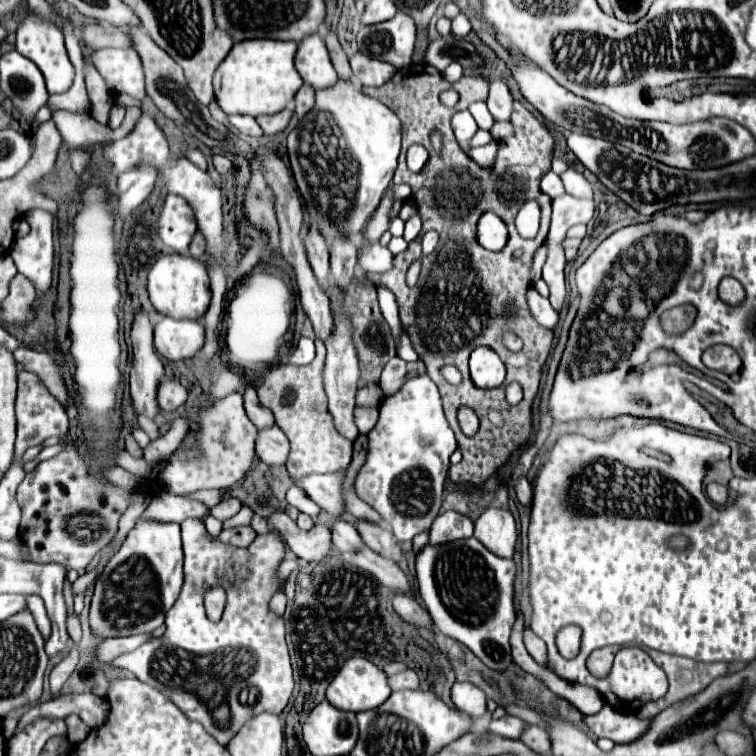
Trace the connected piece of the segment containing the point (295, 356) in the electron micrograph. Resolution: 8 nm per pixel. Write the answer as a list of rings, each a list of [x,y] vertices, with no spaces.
[[[301,338],[297,348],[295,348],[295,352],[291,354],[289,362],[301,366],[301,364],[309,364],[313,358],[315,358],[315,344],[313,344],[313,340],[311,338]]]

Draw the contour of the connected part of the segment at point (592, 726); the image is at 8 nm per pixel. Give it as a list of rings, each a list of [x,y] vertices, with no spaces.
[[[605,704],[603,710],[593,715],[584,715],[583,722],[596,738],[608,738],[615,744],[631,744],[643,736],[651,726],[649,720],[639,720],[635,714],[617,712],[613,706]]]

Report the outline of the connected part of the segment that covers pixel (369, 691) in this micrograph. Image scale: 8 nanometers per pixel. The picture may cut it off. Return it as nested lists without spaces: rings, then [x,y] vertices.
[[[349,658],[327,688],[327,700],[349,712],[381,706],[391,694],[387,674],[365,658]]]

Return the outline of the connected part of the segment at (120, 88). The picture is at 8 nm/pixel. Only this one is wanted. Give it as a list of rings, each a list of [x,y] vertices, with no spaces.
[[[107,48],[99,60],[99,72],[103,74],[107,86],[115,94],[131,94],[133,98],[145,98],[145,78],[141,58],[135,50]]]

